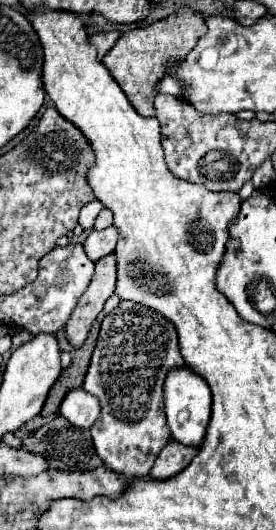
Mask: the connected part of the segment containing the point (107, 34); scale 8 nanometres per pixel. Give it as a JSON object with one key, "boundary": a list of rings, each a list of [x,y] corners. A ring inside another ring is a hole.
{"boundary":[[[102,31],[98,35],[92,35],[90,37],[90,43],[98,49],[98,57],[102,59],[116,43],[116,39],[120,37],[120,31]]]}

